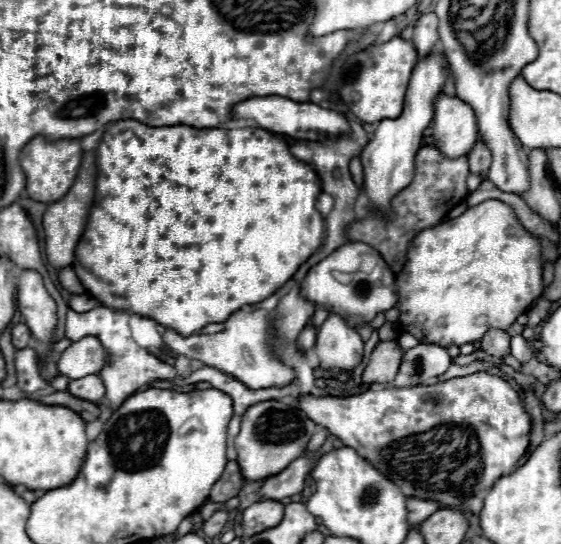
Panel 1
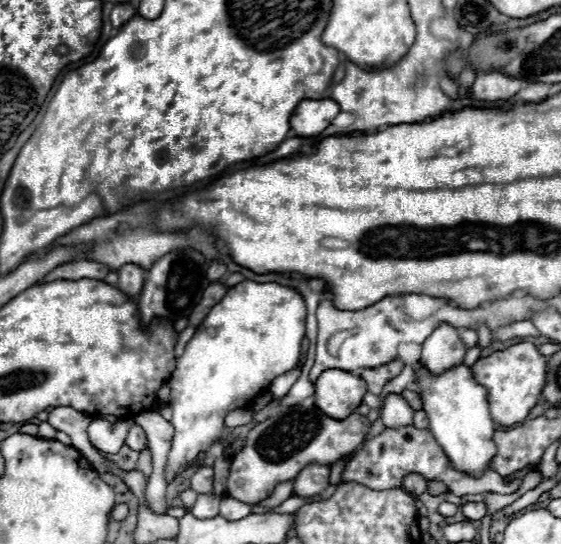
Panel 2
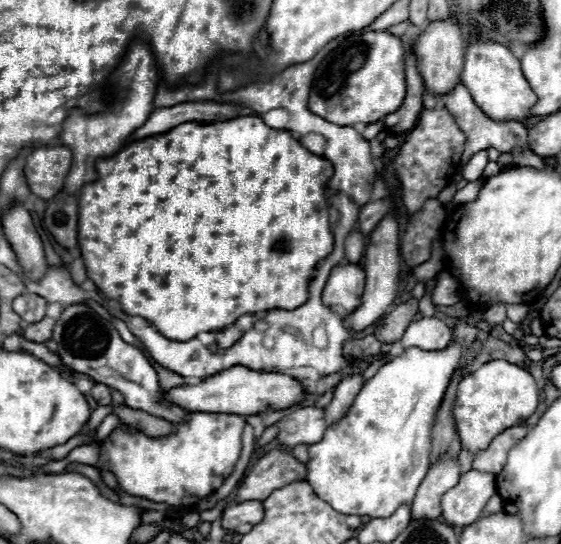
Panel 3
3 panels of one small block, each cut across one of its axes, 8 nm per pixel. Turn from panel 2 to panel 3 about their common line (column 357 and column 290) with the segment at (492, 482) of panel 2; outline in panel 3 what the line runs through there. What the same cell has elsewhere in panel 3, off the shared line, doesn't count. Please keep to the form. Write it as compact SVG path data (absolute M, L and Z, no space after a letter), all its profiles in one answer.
M274 448L252 464L250 474L240 482L234 502L266 500L274 490L306 478L306 466L290 450Z

